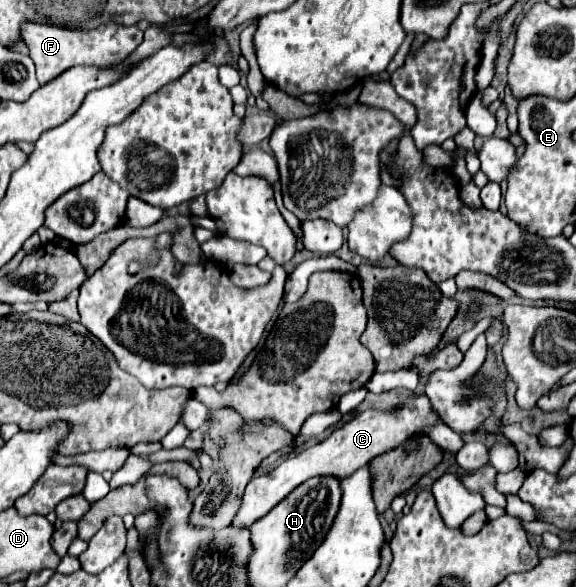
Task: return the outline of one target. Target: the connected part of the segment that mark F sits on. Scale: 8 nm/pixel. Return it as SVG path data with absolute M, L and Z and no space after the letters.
M104 22L96 30L78 30L62 28L52 24L22 24L20 40L28 48L28 56L36 64L36 76L40 84L54 80L58 74L72 66L100 66L108 68L128 58L132 50L142 44L142 32L138 28L128 28L116 22Z

